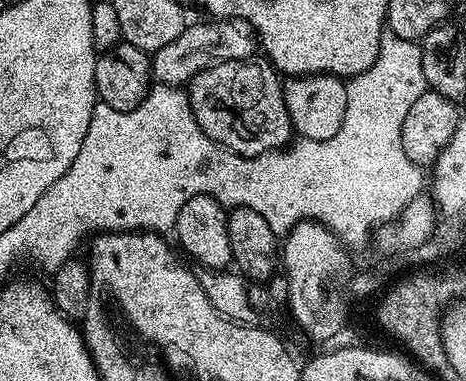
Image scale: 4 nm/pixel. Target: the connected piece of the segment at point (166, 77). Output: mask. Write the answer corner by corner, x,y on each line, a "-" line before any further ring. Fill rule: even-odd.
204,18
198,24
186,23
184,30
167,46
151,56
151,76
156,83
172,88
188,85
203,70
212,64
222,64
232,60
248,60
255,52
255,36
248,24
236,20

